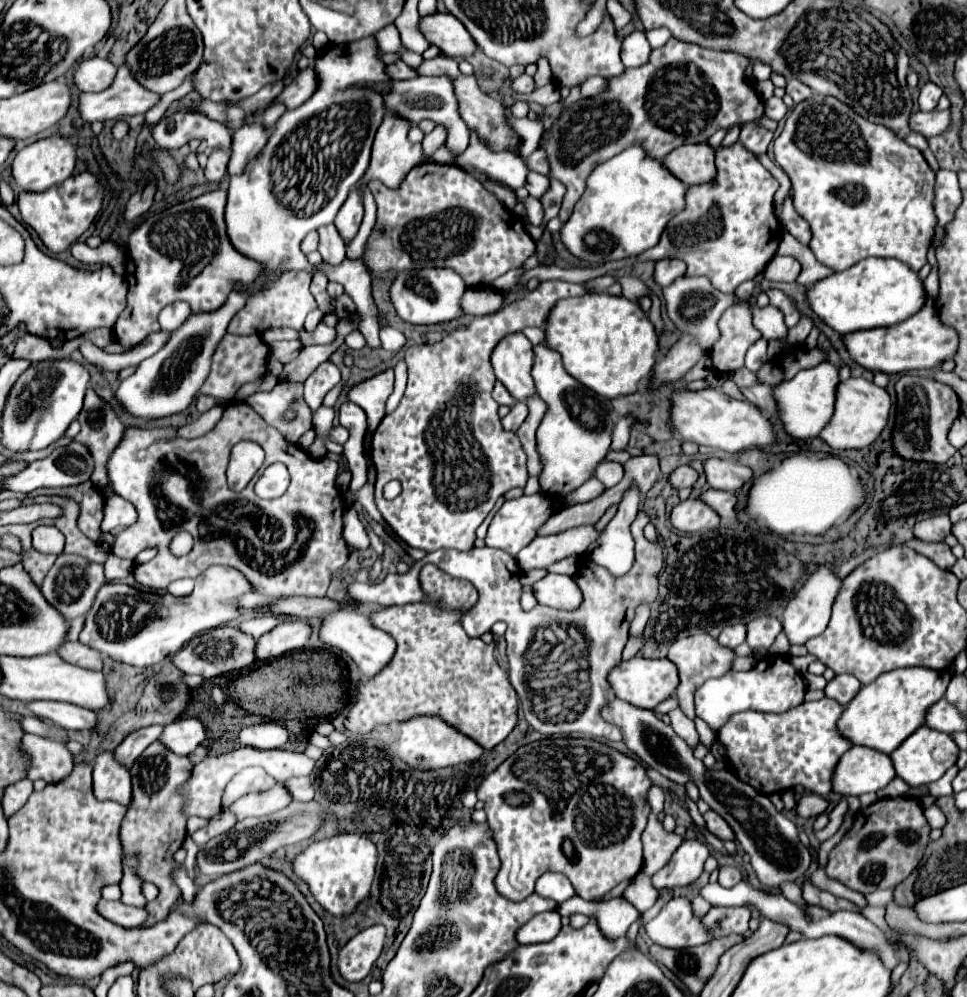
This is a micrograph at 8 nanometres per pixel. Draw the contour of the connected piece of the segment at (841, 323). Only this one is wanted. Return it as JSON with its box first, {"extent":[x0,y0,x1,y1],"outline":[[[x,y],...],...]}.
{"extent":[808,257,928,333],"outline":[[[876,257],[864,259],[846,271],[834,273],[808,289],[812,311],[838,333],[852,333],[902,323],[904,319],[916,315],[916,311],[924,307],[926,299],[928,293],[916,271],[896,259]]]}

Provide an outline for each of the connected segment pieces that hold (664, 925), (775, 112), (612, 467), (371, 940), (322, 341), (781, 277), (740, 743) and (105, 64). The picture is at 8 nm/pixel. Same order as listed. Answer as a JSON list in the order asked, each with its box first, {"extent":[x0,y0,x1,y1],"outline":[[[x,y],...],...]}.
[{"extent":[644,897,712,949],"outline":[[[672,897],[644,929],[656,945],[672,949],[686,949],[712,939],[702,921],[694,917],[686,897]]]},{"extent":[766,97,786,121],"outline":[[[770,97],[770,99],[766,101],[766,115],[768,115],[770,119],[774,119],[774,121],[780,121],[780,119],[786,115],[786,105],[784,105],[784,101],[778,99],[778,97]]]},{"extent":[596,463,622,488],"outline":[[[602,463],[596,469],[596,479],[602,481],[606,488],[611,488],[620,482],[622,475],[622,465],[620,463]]]},{"extent":[338,925,386,981],"outline":[[[372,925],[354,935],[340,949],[340,959],[338,959],[340,973],[348,981],[364,979],[370,973],[378,955],[382,953],[384,939],[386,939],[386,929],[382,925]]]},{"extent":[300,323,338,345],"outline":[[[320,323],[314,333],[302,331],[300,341],[302,341],[304,345],[328,345],[328,343],[334,343],[336,337],[338,337],[336,327],[326,327],[324,323]]]},{"extent":[764,257,802,281],"outline":[[[774,257],[766,271],[764,277],[772,281],[796,281],[802,271],[802,265],[794,257]]]},{"extent":[716,697,854,797],"outline":[[[824,697],[780,715],[758,711],[732,715],[716,735],[728,751],[726,761],[730,771],[756,791],[770,795],[804,785],[806,791],[824,797],[832,793],[832,775],[836,763],[842,759],[844,751],[854,745],[850,739],[844,739],[836,727],[836,721],[842,713],[844,705]]]},{"extent":[74,59,118,91],"outline":[[[86,59],[78,65],[74,73],[74,81],[80,91],[104,91],[114,83],[118,67],[108,59]]]}]

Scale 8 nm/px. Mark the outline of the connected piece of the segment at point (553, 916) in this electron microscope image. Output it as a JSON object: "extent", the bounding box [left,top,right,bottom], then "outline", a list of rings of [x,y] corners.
{"extent":[516,911,562,945],"outline":[[[544,911],[536,917],[532,917],[522,929],[518,929],[516,939],[520,939],[522,945],[530,943],[542,943],[542,941],[552,941],[562,927],[558,911]]]}

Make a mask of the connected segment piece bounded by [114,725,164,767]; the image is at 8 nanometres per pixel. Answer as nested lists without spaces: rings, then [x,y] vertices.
[[[152,725],[152,727],[146,727],[146,729],[138,729],[138,731],[134,731],[134,733],[130,733],[116,749],[114,749],[114,753],[116,753],[116,757],[124,763],[124,765],[132,765],[132,761],[150,745],[150,743],[154,743],[160,735],[162,735],[162,731],[164,731],[164,727],[160,727],[160,725]]]

